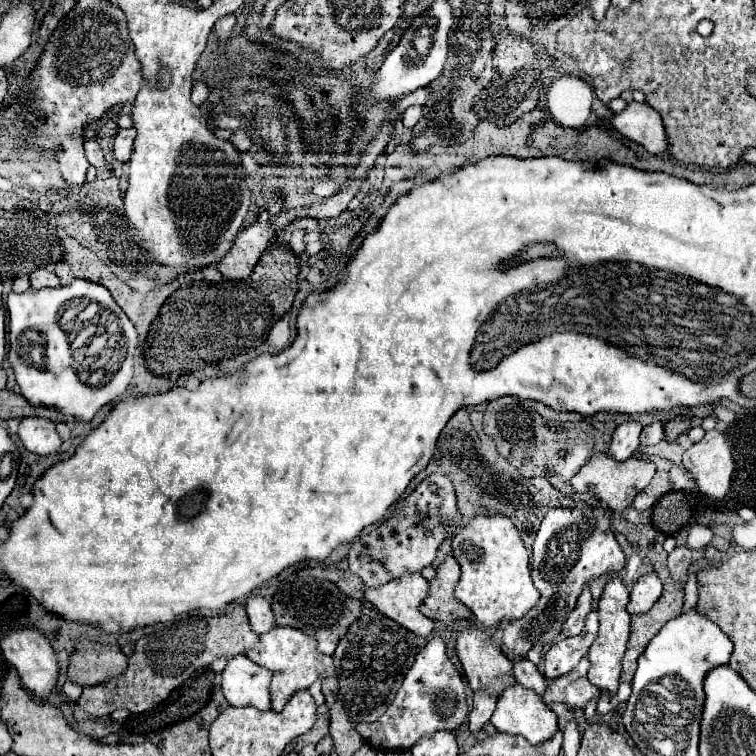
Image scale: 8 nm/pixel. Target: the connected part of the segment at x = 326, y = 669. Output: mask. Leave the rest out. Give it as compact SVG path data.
M278 626L278 628L272 628L272 632L260 634L258 646L248 650L246 656L252 662L256 662L258 666L272 672L270 700L272 700L272 710L276 710L276 712L280 712L284 708L284 704L292 698L292 694L296 690L310 688L312 682L322 680L326 676L332 676L332 672L334 672L332 656L320 654L316 650L316 640L312 636L306 636L300 630L290 628L290 626Z

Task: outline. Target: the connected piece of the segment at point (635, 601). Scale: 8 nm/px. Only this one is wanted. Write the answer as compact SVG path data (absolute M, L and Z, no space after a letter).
M656 572L644 574L638 578L638 582L634 584L632 592L630 592L630 602L628 602L628 612L630 614L642 614L648 612L656 600L662 594L662 582L656 576Z

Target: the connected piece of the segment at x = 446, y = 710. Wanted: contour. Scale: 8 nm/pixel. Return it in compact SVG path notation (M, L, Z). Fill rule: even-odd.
M434 636L416 656L392 706L372 724L356 724L356 732L376 750L410 750L424 736L434 732L454 732L468 714L466 684L458 668L446 656L446 644Z

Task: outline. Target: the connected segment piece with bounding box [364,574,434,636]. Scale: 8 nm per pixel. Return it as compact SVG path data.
M404 574L384 586L364 590L364 598L374 604L380 614L418 636L430 636L434 626L434 622L418 610L426 594L428 582L422 574Z

